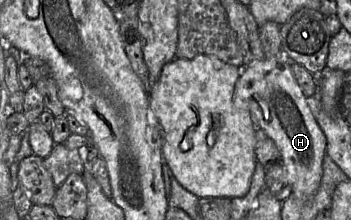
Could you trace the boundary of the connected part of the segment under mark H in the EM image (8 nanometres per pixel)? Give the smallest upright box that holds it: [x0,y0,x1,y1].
[235,50,326,198]

